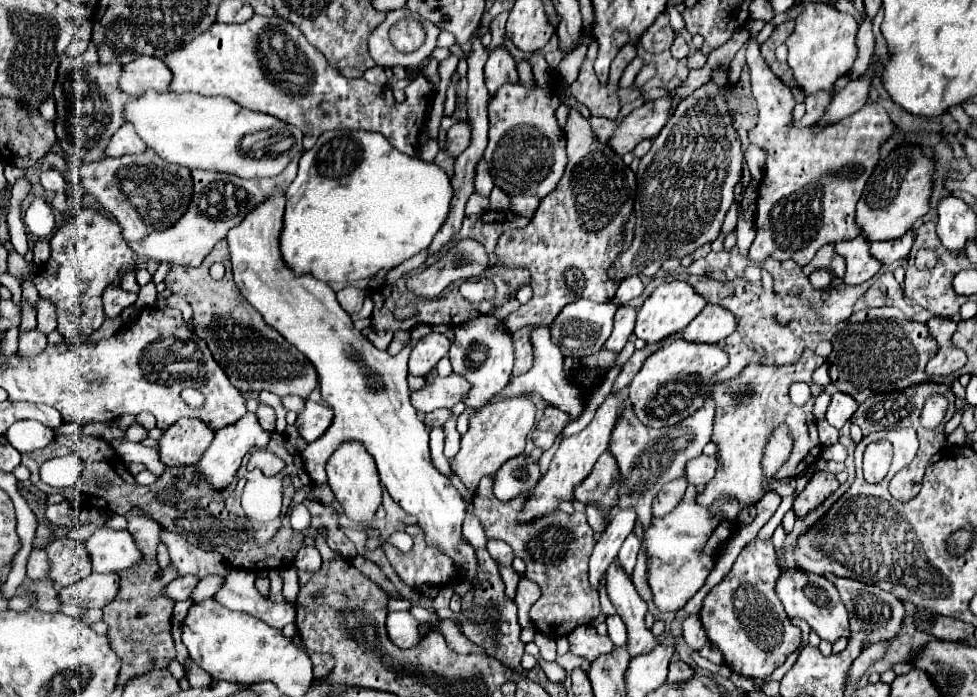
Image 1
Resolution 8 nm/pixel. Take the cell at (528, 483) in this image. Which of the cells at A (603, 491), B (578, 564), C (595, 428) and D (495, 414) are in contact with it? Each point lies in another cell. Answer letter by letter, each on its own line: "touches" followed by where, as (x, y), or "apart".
A: apart
B: touches (498, 498)
C: touches (537, 485)
D: touches (506, 460)

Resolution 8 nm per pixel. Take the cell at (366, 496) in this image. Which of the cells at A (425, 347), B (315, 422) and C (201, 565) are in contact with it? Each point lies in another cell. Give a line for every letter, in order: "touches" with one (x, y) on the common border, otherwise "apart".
A: apart
B: apart
C: apart

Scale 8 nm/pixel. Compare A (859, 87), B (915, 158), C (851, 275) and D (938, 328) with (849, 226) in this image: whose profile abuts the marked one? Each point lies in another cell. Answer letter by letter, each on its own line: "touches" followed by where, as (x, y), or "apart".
A: touches (840, 120)
B: touches (860, 198)
C: touches (847, 240)
D: apart

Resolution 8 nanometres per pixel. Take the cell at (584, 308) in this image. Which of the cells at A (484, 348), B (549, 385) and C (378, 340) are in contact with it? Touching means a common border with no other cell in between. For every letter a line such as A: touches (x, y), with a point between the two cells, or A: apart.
A: apart
B: touches (554, 342)
C: apart

